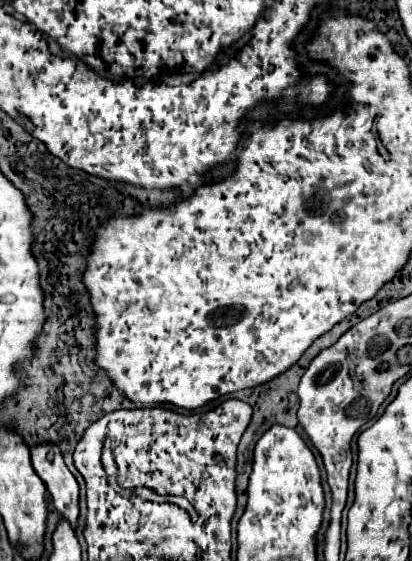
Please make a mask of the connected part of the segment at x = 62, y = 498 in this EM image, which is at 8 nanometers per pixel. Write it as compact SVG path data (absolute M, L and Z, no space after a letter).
M44 444L44 448L32 448L30 452L32 452L32 466L46 484L58 514L66 522L70 522L72 528L76 528L80 516L78 482L72 476L72 472L66 468L60 456L60 448L52 448L52 444Z

